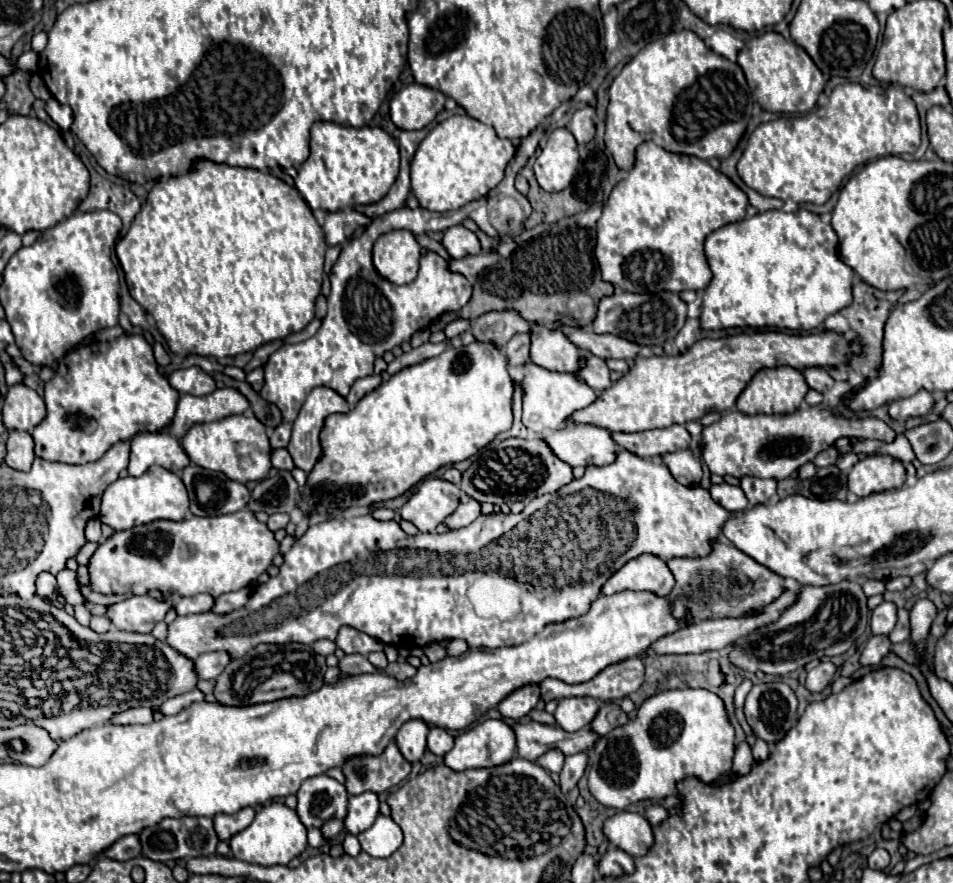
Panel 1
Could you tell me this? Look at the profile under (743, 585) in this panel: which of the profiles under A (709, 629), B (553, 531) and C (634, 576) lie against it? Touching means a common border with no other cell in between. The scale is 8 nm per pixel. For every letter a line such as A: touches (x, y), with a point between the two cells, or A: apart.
A: touches (743, 614)
B: touches (697, 557)
C: touches (673, 575)

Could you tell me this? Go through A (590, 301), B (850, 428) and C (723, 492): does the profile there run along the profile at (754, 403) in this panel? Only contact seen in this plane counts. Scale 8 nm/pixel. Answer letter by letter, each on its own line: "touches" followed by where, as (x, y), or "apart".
A: apart
B: touches (767, 414)
C: apart

